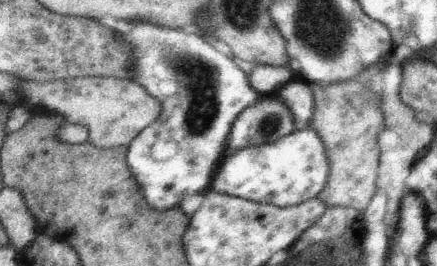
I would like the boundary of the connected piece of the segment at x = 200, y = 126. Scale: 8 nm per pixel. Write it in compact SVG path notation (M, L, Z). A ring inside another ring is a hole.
M132 21L130 23L130 29L128 31L116 31L120 41L130 41L132 47L136 49L135 58L131 61L133 70L131 75L134 80L138 80L144 87L148 88L148 91L156 97L161 99L161 102L165 105L163 108L163 114L160 116L160 119L153 123L145 129L130 145L129 150L129 164L133 169L133 175L138 181L138 188L143 193L144 200L146 200L150 206L154 206L159 210L166 210L170 208L177 208L179 205L182 205L190 195L195 193L204 193L210 185L213 185L216 175L216 169L220 165L220 161L224 159L224 153L229 153L230 150L230 135L232 135L232 127L236 123L236 119L240 117L241 114L244 114L249 107L259 103L264 97L260 91L256 91L252 87L252 83L248 80L248 75L244 72L244 69L228 55L224 55L220 49L216 49L206 37L198 35L198 33L190 33L190 31L184 31L184 29L174 29L174 27L166 27L166 25L156 25L156 23L150 23L150 21Z

